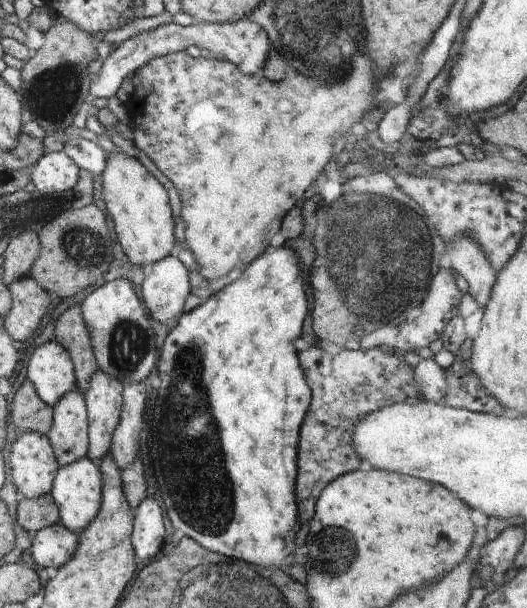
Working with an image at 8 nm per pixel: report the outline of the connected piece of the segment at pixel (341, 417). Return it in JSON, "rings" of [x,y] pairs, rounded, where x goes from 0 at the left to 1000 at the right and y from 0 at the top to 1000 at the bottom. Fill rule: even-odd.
{"rings":[[[611,566],[575,576],[567,595],[592,651],[571,699],[564,738],[560,829],[575,863],[594,852],[602,819],[617,799],[643,783],[691,768],[691,758],[670,737],[670,711],[689,684],[759,661],[795,664],[806,655],[784,622],[786,604],[757,579],[731,579],[721,571],[693,576],[674,567],[630,586]]]}

